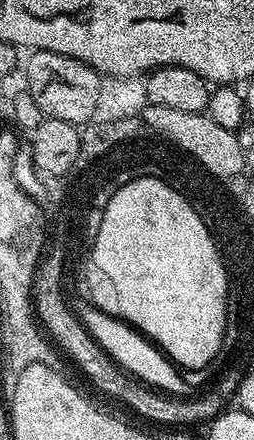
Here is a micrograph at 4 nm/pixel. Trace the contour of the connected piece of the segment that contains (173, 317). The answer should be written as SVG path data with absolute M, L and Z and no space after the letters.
M149 178L129 181L128 184L117 189L109 201L107 219L101 223L99 230L99 242L100 244L95 247L95 265L103 266L103 271L111 275L115 287L119 287L119 299L123 299L121 305L125 308L126 315L130 315L131 319L136 320L155 335L155 339L159 339L159 343L163 343L163 347L167 347L167 351L171 351L175 359L183 359L183 363L207 363L207 359L211 359L211 351L215 351L215 343L219 343L219 327L226 327L223 323L223 314L227 311L223 308L223 303L228 299L228 275L224 267L224 256L220 254L214 236L206 227L205 221L195 212L190 201L180 194L170 193L167 187L155 184Z

